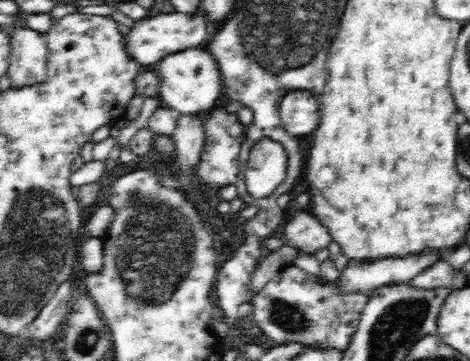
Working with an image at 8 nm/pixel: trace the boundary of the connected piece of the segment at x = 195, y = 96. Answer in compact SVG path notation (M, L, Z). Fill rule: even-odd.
M199 47L166 54L152 68L160 82L159 100L163 106L178 114L199 111L207 113L224 99L224 93L221 91L221 72L217 69L217 62Z

